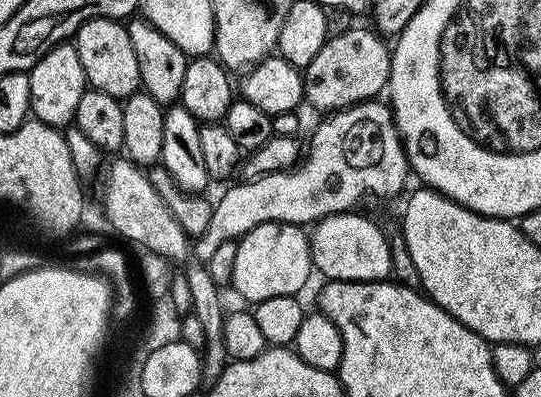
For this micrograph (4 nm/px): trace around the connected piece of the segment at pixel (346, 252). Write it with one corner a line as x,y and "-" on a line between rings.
350,211
325,216
310,228
311,261
324,280
352,279
358,283
374,283
388,278
391,271
391,247
383,231
371,219

